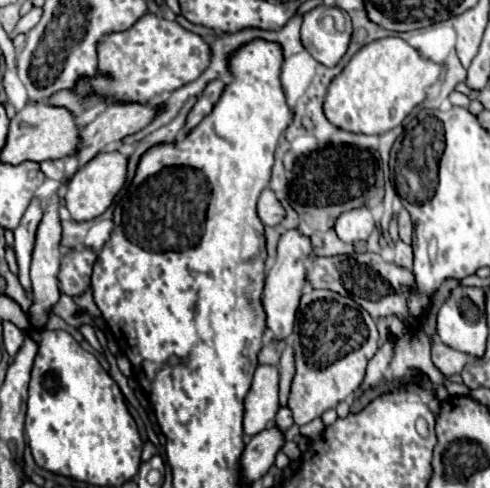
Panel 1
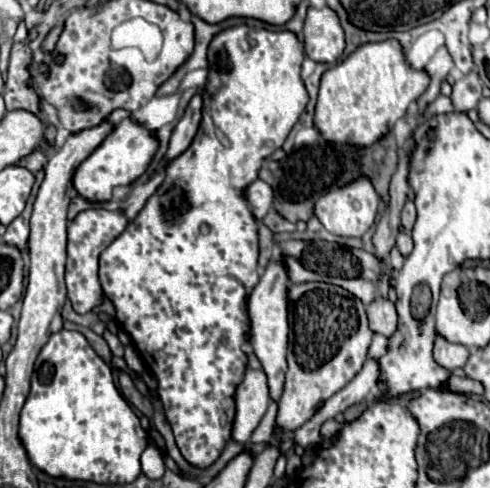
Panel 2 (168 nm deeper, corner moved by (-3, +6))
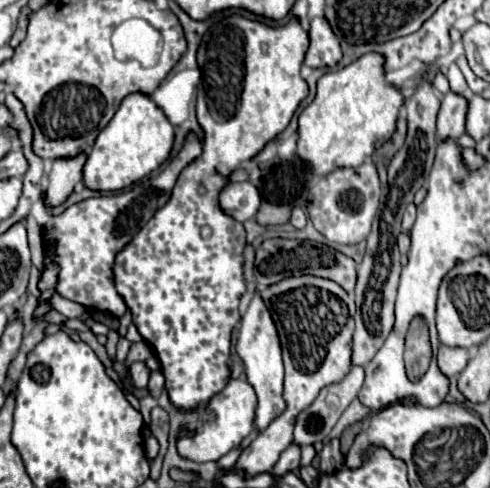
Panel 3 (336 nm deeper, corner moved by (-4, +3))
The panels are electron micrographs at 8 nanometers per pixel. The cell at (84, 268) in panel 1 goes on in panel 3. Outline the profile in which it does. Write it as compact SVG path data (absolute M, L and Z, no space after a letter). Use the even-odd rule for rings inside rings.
M190 131L178 155L150 183L146 181L118 195L110 195L110 197L102 195L102 197L80 201L68 207L62 215L52 217L44 225L44 237L56 239L56 261L60 265L56 291L62 297L74 303L80 303L92 311L106 311L116 317L124 315L126 305L122 297L116 293L114 281L112 281L112 261L116 253L128 241L132 241L132 237L142 229L142 225L152 217L152 213L156 213L156 209L160 209L168 201L180 171L200 155L200 149L202 145L198 135Z

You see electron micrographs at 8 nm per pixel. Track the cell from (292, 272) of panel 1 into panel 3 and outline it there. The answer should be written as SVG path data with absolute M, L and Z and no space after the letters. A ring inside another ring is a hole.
M256 291L246 313L240 321L238 341L236 341L236 353L244 361L246 375L250 385L256 389L258 395L258 407L256 407L256 427L262 431L268 427L268 423L278 417L284 411L284 399L282 399L282 379L284 379L284 365L282 365L282 349L280 349L280 337L276 331L276 323L270 315L270 309L266 307L264 299Z

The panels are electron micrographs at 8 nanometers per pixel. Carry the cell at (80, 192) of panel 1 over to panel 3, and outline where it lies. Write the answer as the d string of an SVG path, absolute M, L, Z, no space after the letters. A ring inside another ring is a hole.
M142 93L124 97L112 121L100 131L96 143L84 165L84 185L92 191L120 191L140 181L158 169L170 155L174 141L174 127L164 113L152 105L152 99ZM144 125L144 127L142 127Z

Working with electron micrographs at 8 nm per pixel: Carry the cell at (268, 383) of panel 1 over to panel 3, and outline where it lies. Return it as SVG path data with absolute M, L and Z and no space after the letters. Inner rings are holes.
M230 379L228 385L224 387L224 391L220 391L216 397L212 397L212 401L208 403L208 409L200 411L204 431L194 433L194 435L182 433L182 437L178 439L180 455L188 457L192 461L198 461L198 463L220 459L222 455L226 455L228 451L238 447L242 443L242 439L248 437L250 431L254 429L256 405L258 405L258 397L256 397L256 391L252 389L252 385L246 379Z

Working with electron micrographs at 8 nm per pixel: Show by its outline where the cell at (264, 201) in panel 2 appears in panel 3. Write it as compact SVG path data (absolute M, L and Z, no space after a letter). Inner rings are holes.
M250 181L230 183L220 193L220 207L238 221L254 219L260 209L260 191Z

